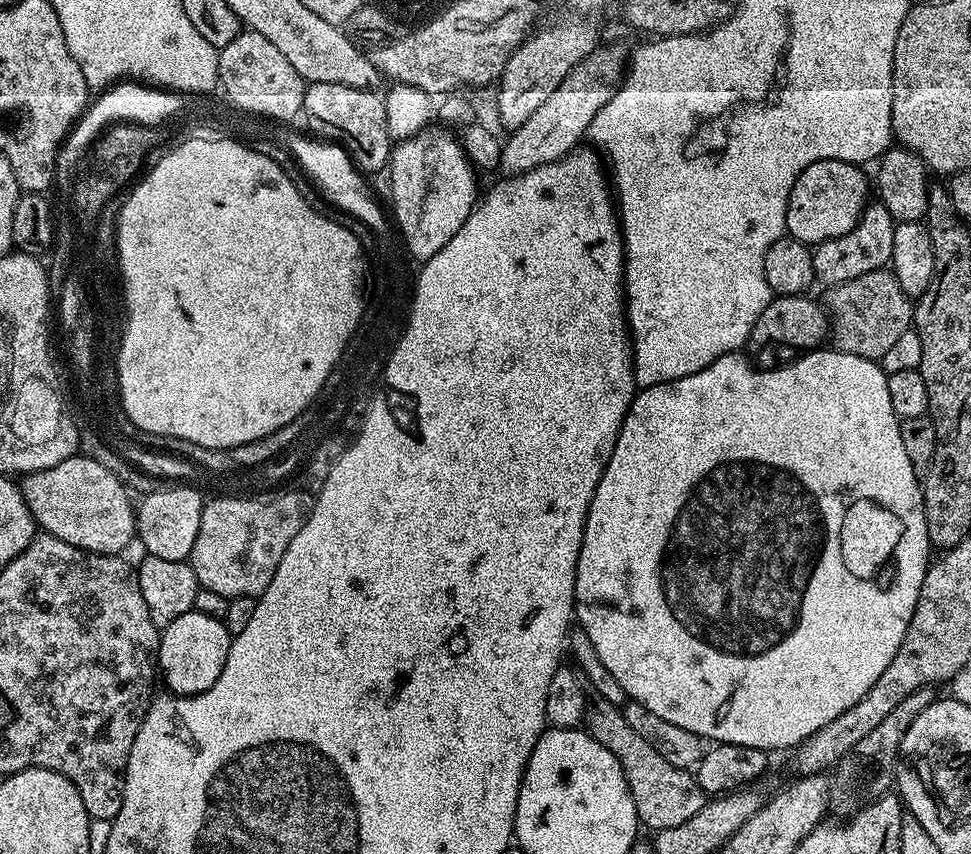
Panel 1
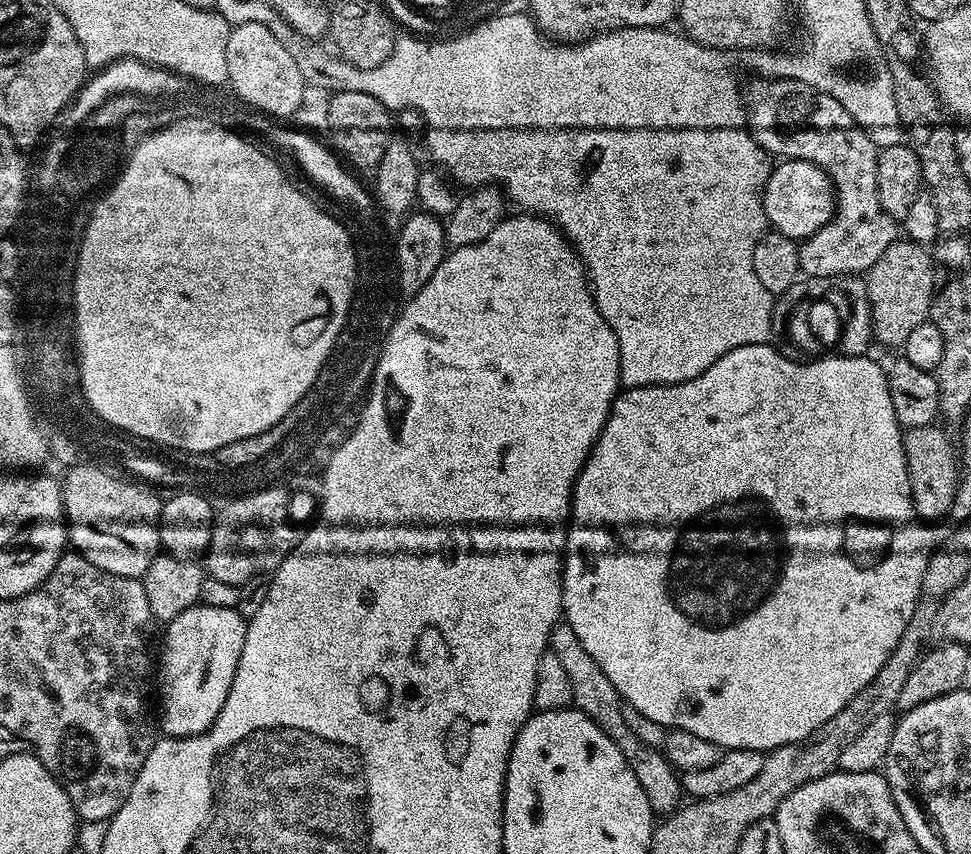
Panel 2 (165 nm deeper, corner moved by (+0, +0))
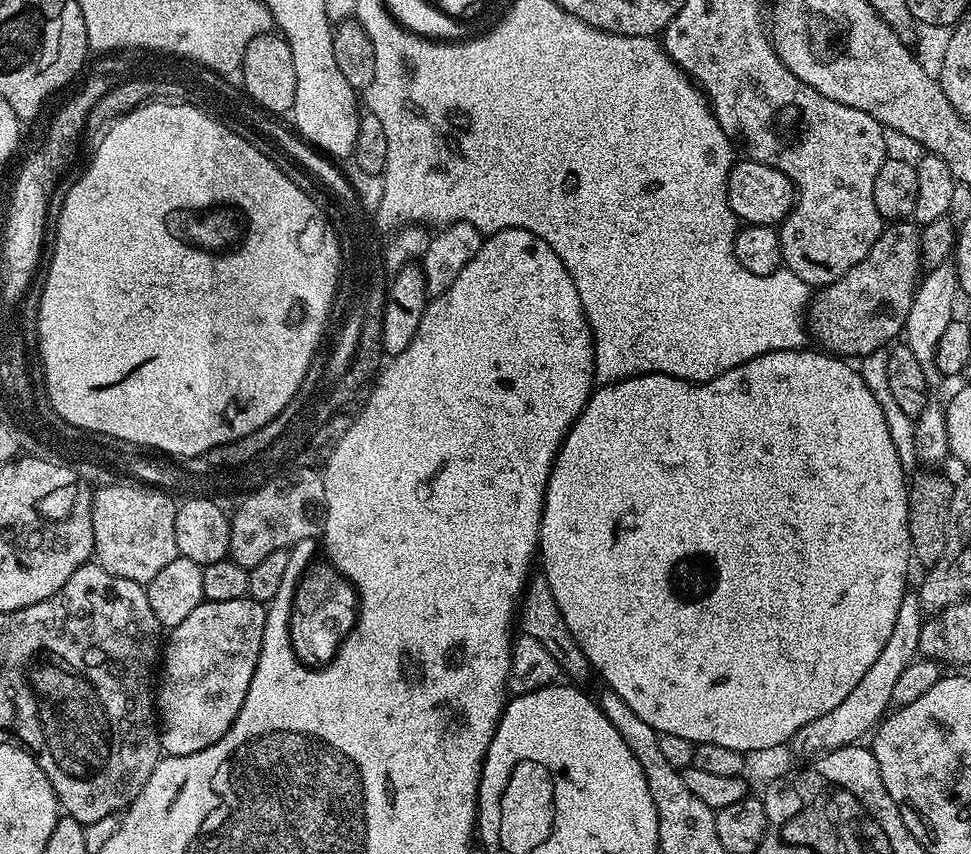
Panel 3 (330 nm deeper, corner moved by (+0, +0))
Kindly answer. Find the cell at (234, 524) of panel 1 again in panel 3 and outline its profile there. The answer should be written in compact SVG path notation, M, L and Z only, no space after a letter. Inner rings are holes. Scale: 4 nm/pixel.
M305 471L289 479L282 479L279 483L272 483L260 495L248 500L244 508L241 508L236 525L230 531L230 559L238 562L238 566L250 569L258 566L258 562L263 562L269 554L274 554L274 550L291 550L303 545L303 540L310 539L315 532L317 535L317 521L316 524L312 521L308 511L320 504L317 499L319 494L320 480L312 472Z

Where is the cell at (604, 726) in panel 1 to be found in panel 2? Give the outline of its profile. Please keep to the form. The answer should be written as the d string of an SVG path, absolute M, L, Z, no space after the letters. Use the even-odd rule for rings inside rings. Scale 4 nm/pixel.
M566 622L557 624L553 630L550 637L550 650L556 655L558 662L562 662L562 667L566 669L566 674L570 677L574 707L592 719L598 726L598 730L602 730L602 734L606 734L606 738L610 738L610 742L614 742L614 746L622 750L622 758L626 758L630 770L634 770L634 778L638 778L638 786L646 790L646 798L650 802L653 813L675 812L681 803L680 796L682 797L682 780L677 769L673 768L671 762L664 757L661 749L646 746L646 742L630 734L626 722L622 722L620 713L622 701L614 682L610 682L606 674L602 674L602 666L598 666L598 662L590 658L586 646L578 642L578 634L574 634L574 630Z

